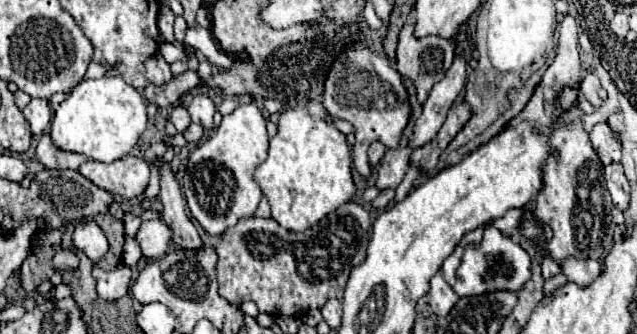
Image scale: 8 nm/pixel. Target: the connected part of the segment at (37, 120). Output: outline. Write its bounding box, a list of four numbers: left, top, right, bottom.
[23,99,51,135]

